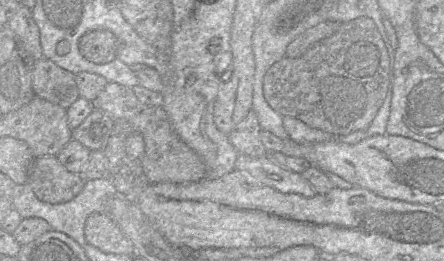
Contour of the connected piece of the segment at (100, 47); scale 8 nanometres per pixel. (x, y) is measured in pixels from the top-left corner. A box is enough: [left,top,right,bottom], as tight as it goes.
[79,30,118,64]

